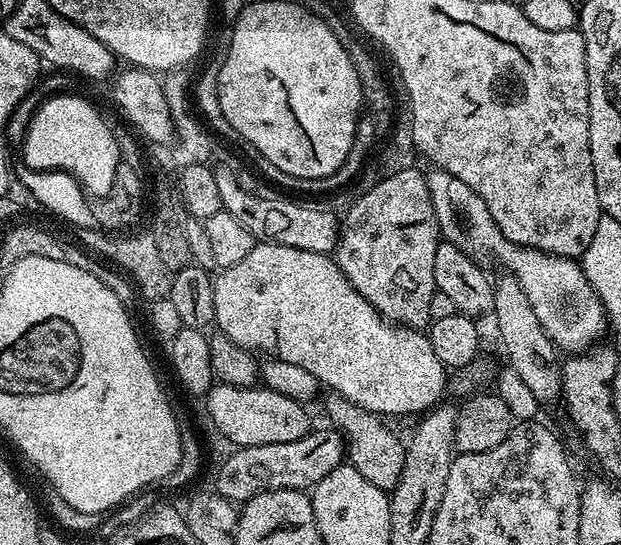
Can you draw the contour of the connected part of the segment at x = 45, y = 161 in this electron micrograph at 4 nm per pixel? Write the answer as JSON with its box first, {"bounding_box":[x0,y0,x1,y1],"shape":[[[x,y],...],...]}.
{"bounding_box":[23,94,122,199],"shape":[[[73,94],[49,98],[38,108],[25,134],[23,161],[31,164],[31,168],[62,170],[69,166],[69,170],[77,170],[81,186],[96,199],[111,192],[117,167],[122,165],[113,126],[105,123],[104,116],[87,99],[76,98]]]}

